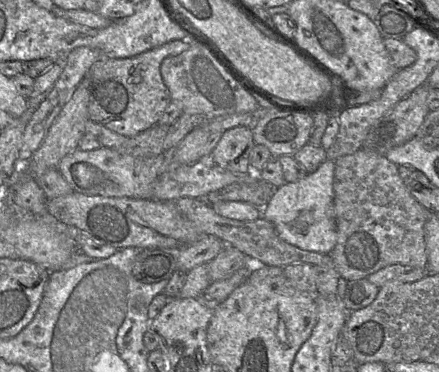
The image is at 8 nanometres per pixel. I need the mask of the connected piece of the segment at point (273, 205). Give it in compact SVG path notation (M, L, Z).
M326 159L313 173L296 182L286 182L275 189L270 201L262 209L262 218L274 225L282 240L302 250L330 254L337 241L334 171L334 161Z

